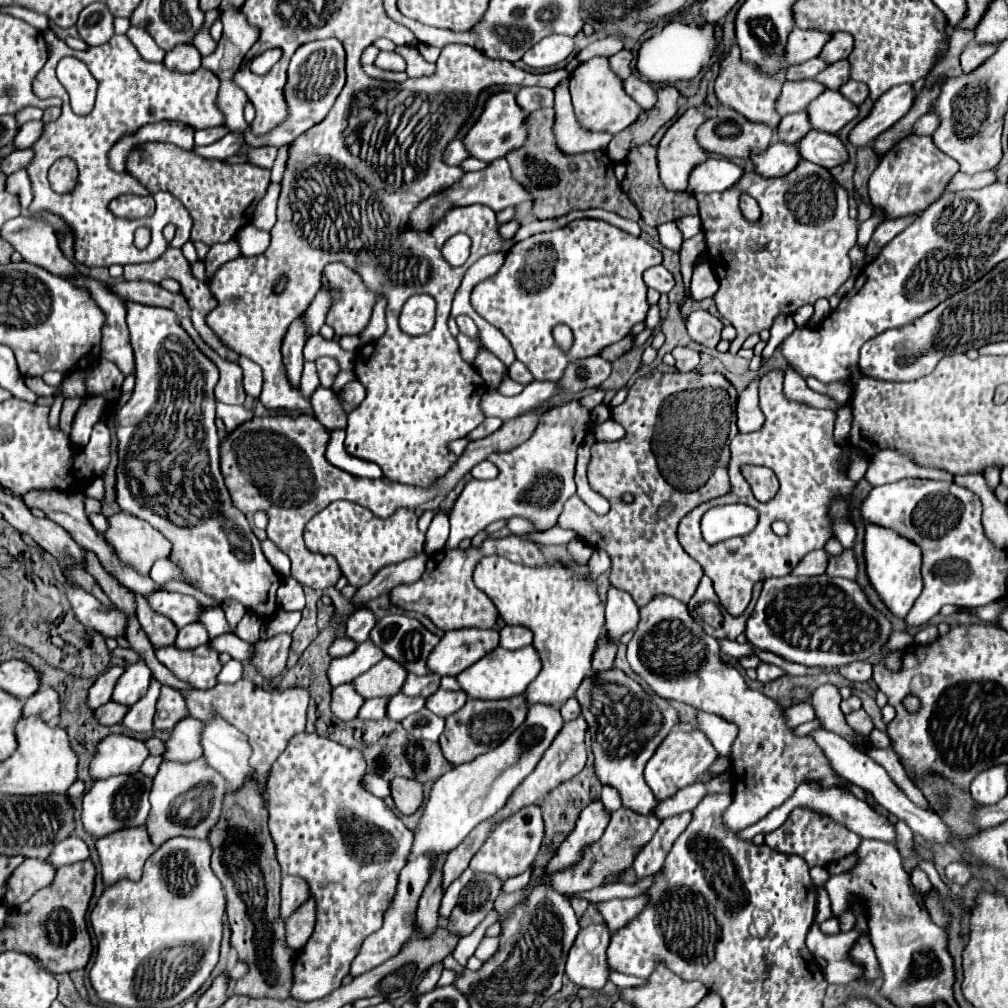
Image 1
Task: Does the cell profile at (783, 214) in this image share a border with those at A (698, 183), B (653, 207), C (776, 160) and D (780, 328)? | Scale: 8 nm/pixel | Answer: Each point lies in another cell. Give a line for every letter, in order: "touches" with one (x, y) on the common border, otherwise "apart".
A: touches (721, 191)
B: touches (697, 204)
C: touches (777, 176)
D: touches (777, 315)

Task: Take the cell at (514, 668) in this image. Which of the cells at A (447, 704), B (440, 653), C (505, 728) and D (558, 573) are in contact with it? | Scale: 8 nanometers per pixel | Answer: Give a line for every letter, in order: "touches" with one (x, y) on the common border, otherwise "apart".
A: touches (465, 692)
B: touches (477, 660)
C: touches (496, 699)
D: touches (541, 666)

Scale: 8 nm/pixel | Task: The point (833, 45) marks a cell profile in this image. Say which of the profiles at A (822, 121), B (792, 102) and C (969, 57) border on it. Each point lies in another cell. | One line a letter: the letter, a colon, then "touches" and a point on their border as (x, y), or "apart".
A: apart
B: apart
C: apart

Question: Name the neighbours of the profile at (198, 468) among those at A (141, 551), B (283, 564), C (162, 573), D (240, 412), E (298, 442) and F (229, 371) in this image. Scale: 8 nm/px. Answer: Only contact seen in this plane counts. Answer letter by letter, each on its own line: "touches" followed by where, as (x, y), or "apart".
A: touches (152, 526)
B: touches (269, 561)
C: touches (180, 569)
D: touches (215, 410)
E: touches (226, 486)
F: touches (203, 354)

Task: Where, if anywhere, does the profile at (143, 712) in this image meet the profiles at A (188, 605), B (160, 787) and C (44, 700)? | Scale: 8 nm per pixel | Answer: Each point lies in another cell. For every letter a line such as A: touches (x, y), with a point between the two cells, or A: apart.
A: apart
B: apart
C: apart

